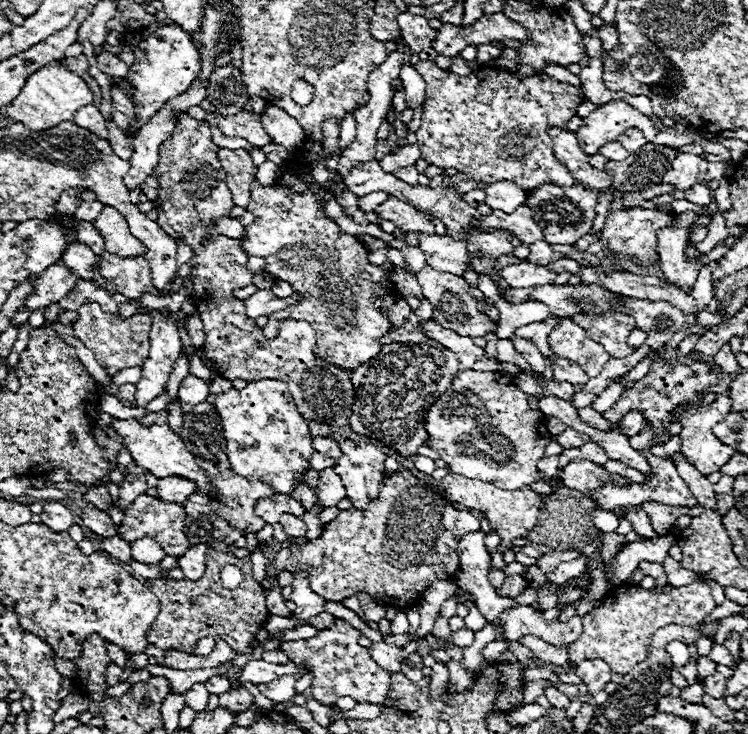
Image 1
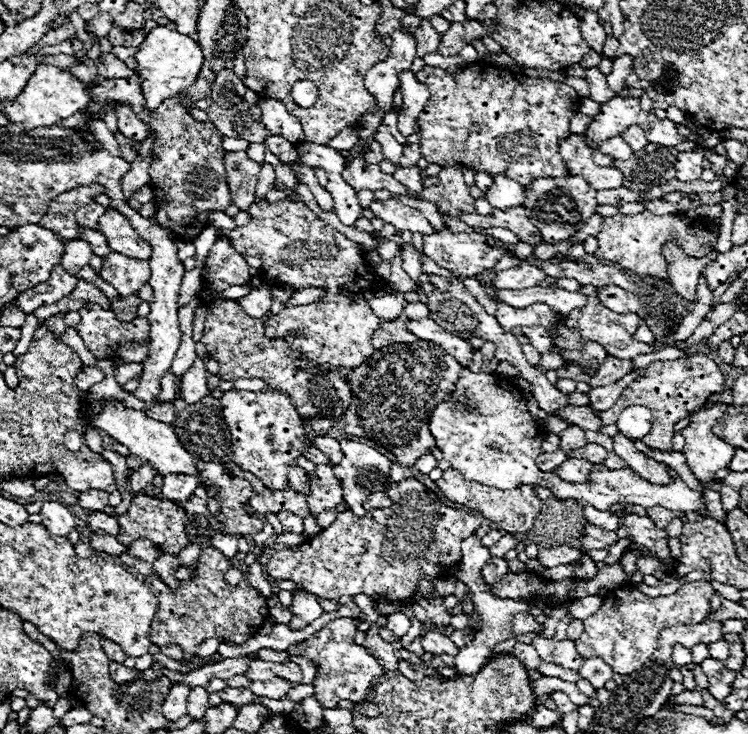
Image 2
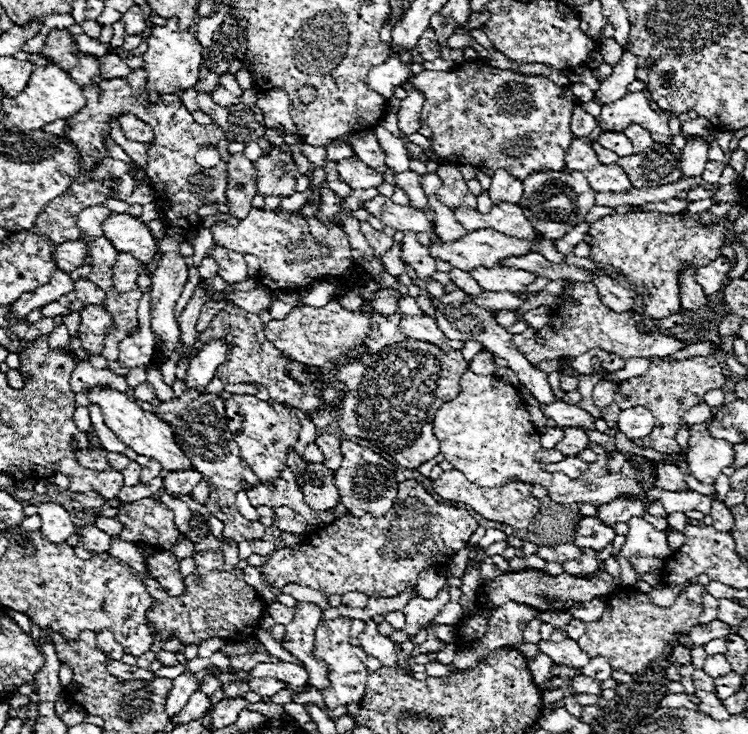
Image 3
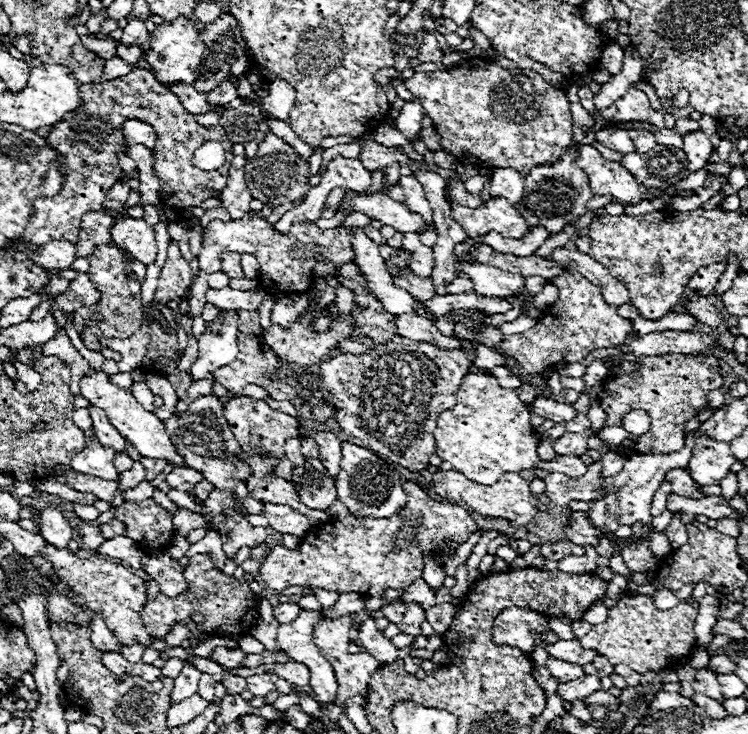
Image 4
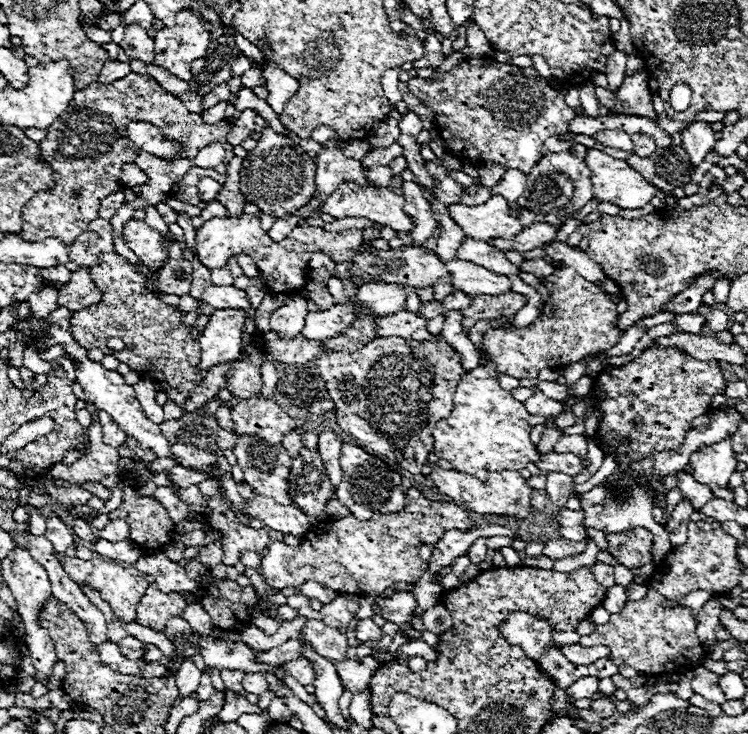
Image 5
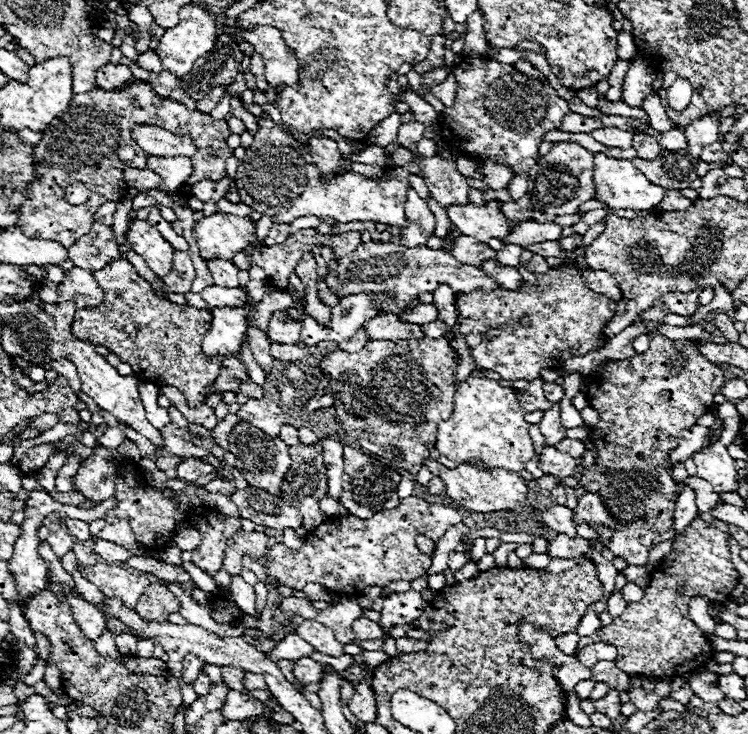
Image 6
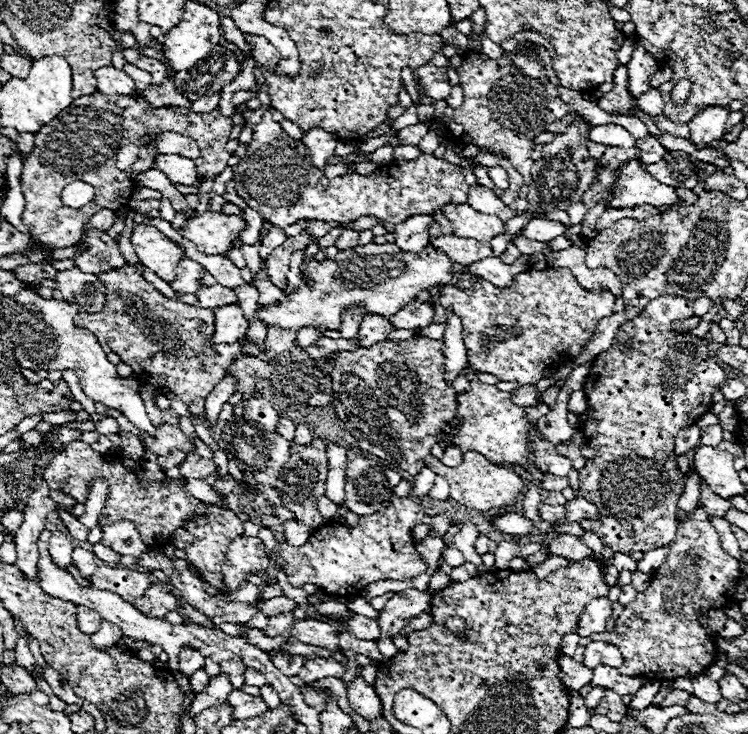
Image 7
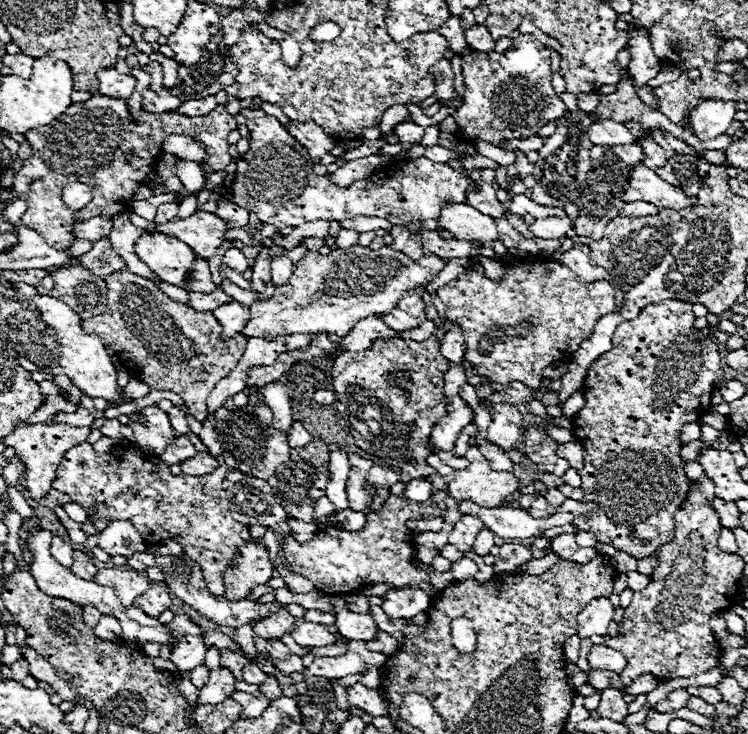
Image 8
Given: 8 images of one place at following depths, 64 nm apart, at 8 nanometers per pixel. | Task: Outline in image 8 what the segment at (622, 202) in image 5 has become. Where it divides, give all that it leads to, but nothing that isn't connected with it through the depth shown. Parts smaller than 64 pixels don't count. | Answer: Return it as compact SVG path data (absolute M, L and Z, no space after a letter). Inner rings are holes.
M644 164L634 166L632 180L628 184L628 190L622 196L624 202L636 202L644 200L658 208L672 208L672 210L684 210L698 204L696 196L686 196L682 188L670 186L658 174Z

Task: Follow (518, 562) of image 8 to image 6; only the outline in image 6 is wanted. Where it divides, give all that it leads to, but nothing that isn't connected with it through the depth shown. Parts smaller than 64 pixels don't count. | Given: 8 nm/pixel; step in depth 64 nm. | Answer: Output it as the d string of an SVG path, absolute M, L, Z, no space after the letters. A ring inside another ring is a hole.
M502 542L498 546L498 550L494 552L494 562L496 562L496 568L506 568L506 560L508 560L508 552L514 552L518 548L517 544Z

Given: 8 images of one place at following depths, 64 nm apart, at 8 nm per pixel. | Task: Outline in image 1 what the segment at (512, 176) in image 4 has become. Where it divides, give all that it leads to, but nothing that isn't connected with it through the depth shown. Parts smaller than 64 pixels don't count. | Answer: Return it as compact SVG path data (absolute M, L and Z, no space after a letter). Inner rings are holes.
M506 180L494 182L486 188L486 204L492 210L502 210L506 214L514 212L520 204L524 204L526 196L528 196L526 190L522 190L514 182L506 182Z

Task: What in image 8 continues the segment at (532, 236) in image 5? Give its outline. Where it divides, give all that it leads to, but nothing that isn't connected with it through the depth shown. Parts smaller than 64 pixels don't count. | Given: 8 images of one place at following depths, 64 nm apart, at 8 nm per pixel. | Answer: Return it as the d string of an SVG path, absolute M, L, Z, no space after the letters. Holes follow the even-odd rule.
M568 214L562 216L548 216L548 218L536 218L534 224L530 226L532 234L536 238L546 238L546 240L556 240L564 238L568 230L572 230L572 220Z

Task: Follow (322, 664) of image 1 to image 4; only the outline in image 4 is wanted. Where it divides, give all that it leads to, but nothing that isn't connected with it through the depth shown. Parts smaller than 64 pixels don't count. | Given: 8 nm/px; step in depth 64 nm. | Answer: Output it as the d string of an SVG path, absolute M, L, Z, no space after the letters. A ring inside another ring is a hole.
M342 616L338 620L318 620L316 626L314 626L314 632L312 632L312 640L318 648L318 652L328 658L328 662L334 666L334 674L336 674L336 682L338 682L338 698L336 698L336 704L342 706L348 698L354 698L358 694L366 694L366 686L368 686L368 678L370 674L374 674L374 670L378 670L380 662L370 656L370 654L364 654L364 652L358 652L358 654L350 654L348 652L348 632L350 632L350 618L348 616Z

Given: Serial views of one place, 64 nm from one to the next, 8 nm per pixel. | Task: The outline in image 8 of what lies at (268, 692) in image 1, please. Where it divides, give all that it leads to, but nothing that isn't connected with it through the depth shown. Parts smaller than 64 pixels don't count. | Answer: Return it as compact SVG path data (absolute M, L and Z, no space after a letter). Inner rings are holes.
M248 664L248 666L242 668L242 678L244 678L244 682L248 682L248 684L258 684L258 686L260 686L268 676L266 676L258 666Z

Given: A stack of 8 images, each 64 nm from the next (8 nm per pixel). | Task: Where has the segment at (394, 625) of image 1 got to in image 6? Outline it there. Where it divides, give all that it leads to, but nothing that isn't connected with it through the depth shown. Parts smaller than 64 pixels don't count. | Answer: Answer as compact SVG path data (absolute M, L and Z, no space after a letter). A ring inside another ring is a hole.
M408 590L408 592L396 592L392 596L388 596L384 600L384 608L382 608L382 618L380 618L380 626L384 630L384 646L382 650L392 658L394 654L398 654L398 650L394 648L394 638L388 636L388 630L394 624L410 624L412 620L420 618L422 612L426 608L426 602L422 598L420 592L416 590Z

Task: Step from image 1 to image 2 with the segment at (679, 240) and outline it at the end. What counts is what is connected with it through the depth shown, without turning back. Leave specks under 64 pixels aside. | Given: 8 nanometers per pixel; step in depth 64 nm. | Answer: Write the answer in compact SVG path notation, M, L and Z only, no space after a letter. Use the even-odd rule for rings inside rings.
M670 240L664 246L664 256L668 260L668 278L672 282L672 288L676 294L684 300L694 304L696 302L696 288L698 288L698 276L704 266L708 266L718 252L710 252L704 258L688 258L684 252Z

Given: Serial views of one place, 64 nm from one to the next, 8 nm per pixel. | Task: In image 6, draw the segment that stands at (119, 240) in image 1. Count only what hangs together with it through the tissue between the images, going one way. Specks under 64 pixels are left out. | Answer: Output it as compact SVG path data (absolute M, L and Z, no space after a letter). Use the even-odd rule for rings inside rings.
M134 220L128 230L128 242L136 254L140 254L148 268L164 278L164 274L170 274L172 262L174 262L174 248L168 240L160 236L160 232L150 226L146 220Z

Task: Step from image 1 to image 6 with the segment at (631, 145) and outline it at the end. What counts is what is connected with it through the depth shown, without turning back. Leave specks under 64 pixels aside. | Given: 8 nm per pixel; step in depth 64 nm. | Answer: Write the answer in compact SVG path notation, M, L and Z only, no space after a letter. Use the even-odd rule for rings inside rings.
M636 134L632 148L638 152L638 158L646 158L646 160L654 160L660 154L660 144L656 142L656 138L646 136L646 134Z

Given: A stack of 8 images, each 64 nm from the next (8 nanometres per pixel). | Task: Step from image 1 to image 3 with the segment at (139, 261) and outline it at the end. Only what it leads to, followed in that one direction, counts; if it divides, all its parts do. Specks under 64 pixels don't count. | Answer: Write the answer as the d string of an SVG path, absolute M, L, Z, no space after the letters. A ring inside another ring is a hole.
M120 254L116 268L114 268L114 286L120 292L128 292L136 286L136 278L138 278L138 268L142 266L142 262L134 260L130 262L128 254Z

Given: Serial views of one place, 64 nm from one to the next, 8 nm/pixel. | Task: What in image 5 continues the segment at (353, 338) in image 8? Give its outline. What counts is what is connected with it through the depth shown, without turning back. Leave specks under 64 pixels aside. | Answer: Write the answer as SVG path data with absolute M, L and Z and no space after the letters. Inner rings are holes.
M406 310L376 318L376 334L380 338L398 336L398 338L416 340L416 342L434 340L434 336L426 330L426 322L422 318L418 318L416 314L406 312Z

